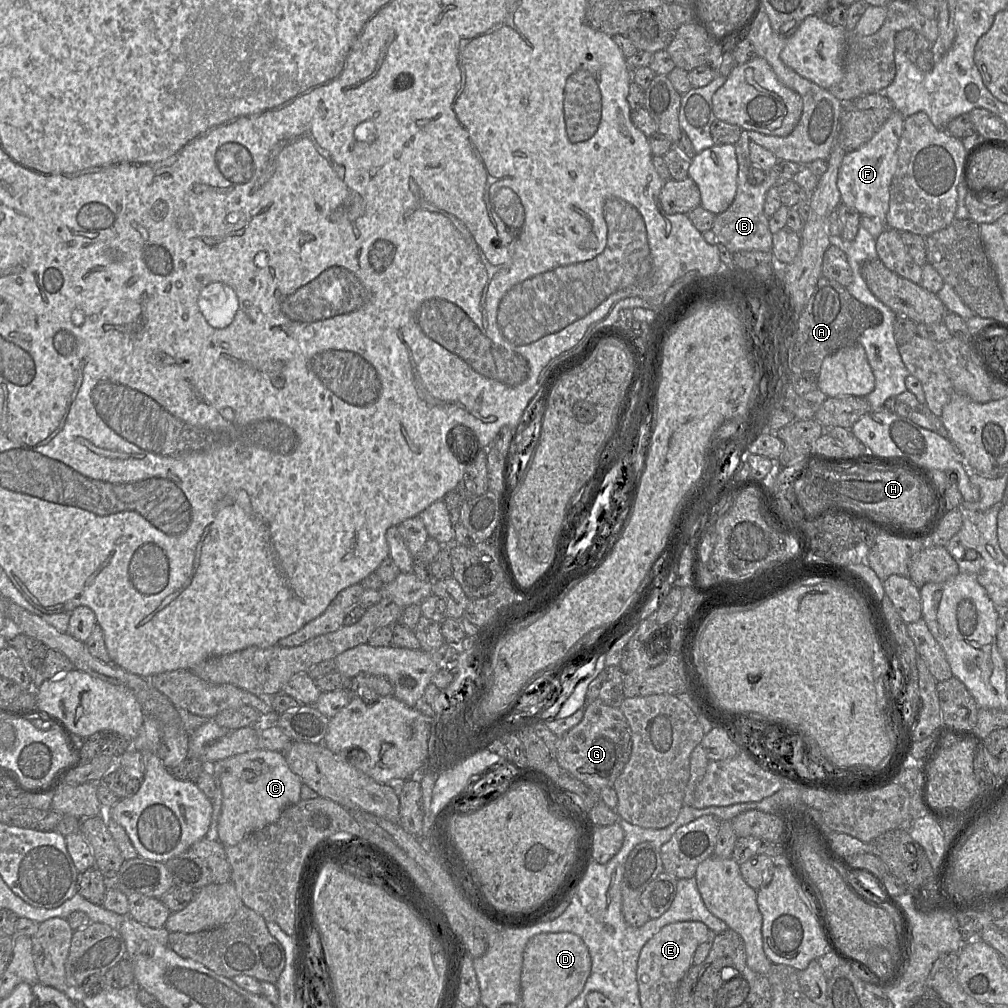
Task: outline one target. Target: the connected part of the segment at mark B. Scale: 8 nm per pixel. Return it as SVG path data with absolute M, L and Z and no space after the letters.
M742 130L738 141L734 144L738 162L737 190L732 204L722 213L715 215L711 231L717 241L724 245L731 253L739 251L772 250L772 236L769 229L769 218L764 213L764 203L768 190L777 184L776 169L766 171L764 181L759 185L752 185L748 181L748 170L751 166L747 130Z

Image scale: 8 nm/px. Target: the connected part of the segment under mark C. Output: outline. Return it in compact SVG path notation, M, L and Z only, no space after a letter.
M255 749L207 765L222 789L223 801L218 822L219 841L234 846L249 834L278 820L288 806L298 803L302 780L289 767L282 752Z

